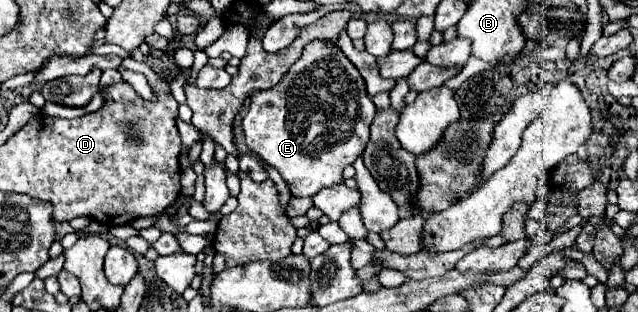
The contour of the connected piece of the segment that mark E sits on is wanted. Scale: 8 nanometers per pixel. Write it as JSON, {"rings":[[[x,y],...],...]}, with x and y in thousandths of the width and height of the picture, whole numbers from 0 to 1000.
{"rings":[[[491,128],[431,282],[393,308],[381,417],[387,468],[444,564],[456,628],[478,635],[538,583],[538,538],[553,526],[578,455],[585,372],[588,333],[575,308],[563,224],[531,147]]]}

